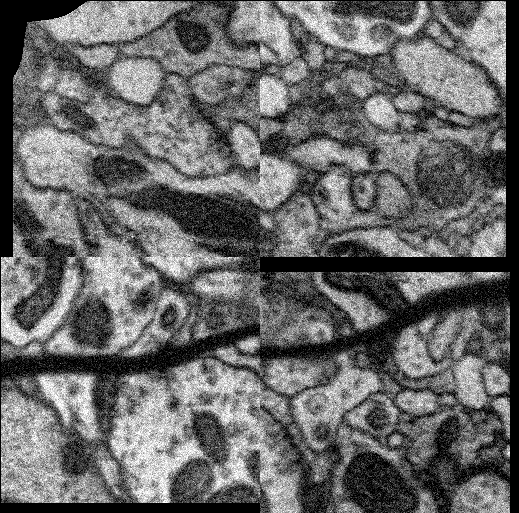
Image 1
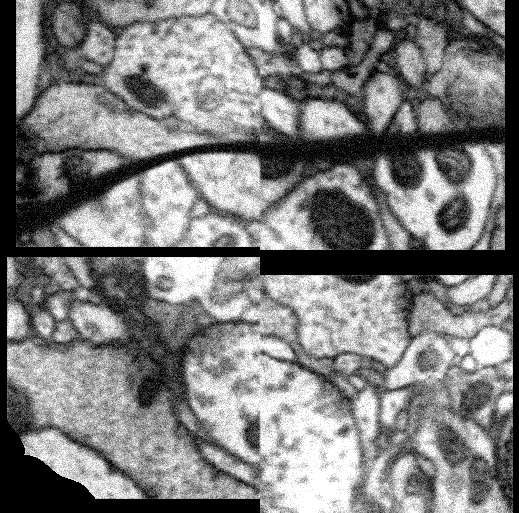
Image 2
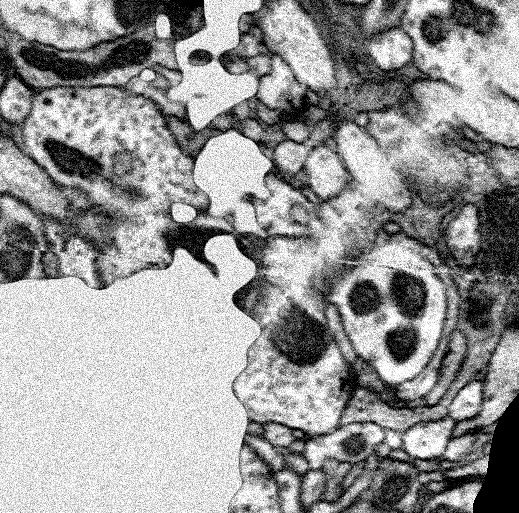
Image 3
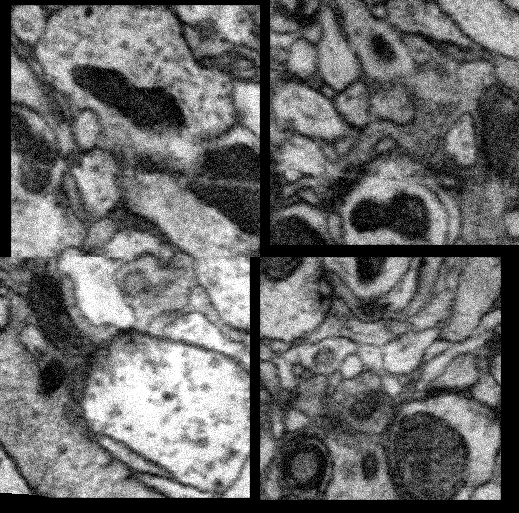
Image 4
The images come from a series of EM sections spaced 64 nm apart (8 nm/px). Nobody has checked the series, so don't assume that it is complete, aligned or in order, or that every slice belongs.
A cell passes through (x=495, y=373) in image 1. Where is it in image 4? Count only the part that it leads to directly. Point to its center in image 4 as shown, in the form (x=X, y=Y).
(x=438, y=310)

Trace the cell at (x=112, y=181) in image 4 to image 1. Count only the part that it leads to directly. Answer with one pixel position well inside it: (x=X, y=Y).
(x=118, y=301)

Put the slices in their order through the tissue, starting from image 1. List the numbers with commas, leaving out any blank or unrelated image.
1, 2, 3, 4

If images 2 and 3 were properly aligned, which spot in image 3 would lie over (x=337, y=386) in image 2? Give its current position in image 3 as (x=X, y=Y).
(x=263, y=455)

